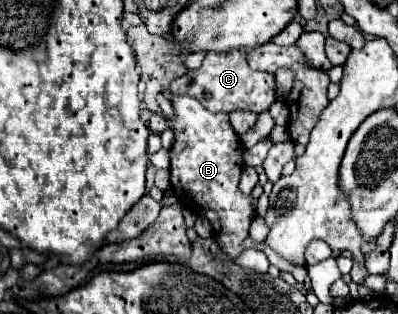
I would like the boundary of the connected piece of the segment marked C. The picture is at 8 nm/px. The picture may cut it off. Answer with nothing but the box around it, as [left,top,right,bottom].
[169,50,277,112]

